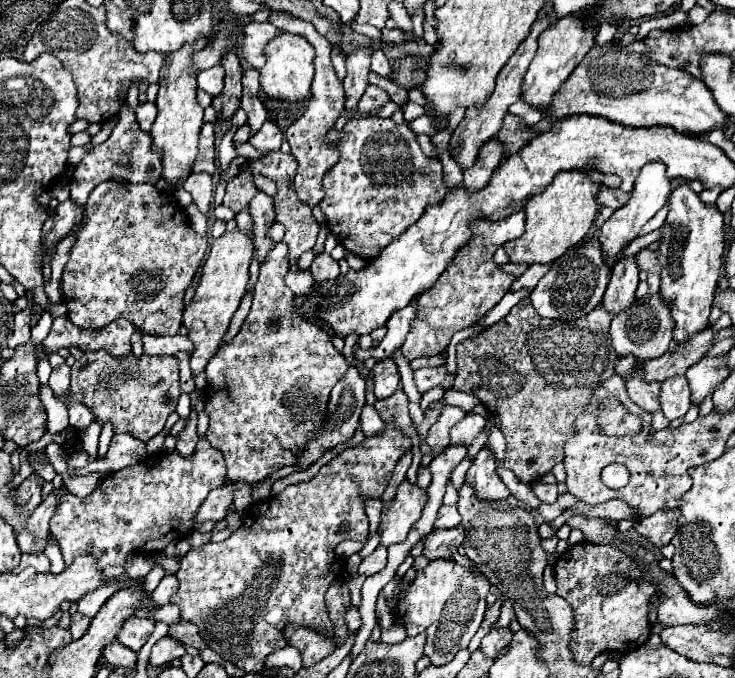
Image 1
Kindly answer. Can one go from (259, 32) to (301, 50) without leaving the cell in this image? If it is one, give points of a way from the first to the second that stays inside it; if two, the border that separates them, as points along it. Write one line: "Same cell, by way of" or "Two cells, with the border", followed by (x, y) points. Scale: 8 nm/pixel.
Two cells, with the border (258, 70), (265, 64), (264, 50), (267, 43), (282, 32)

